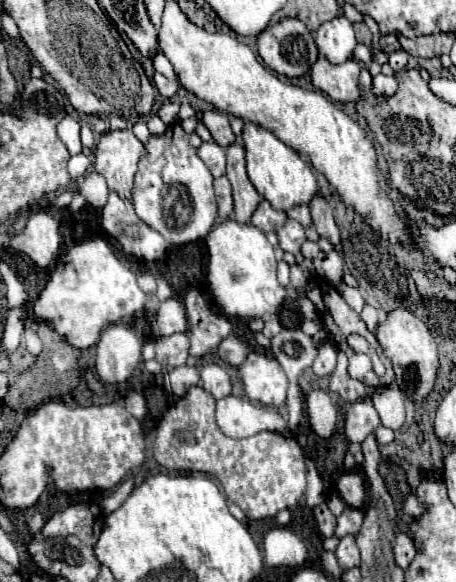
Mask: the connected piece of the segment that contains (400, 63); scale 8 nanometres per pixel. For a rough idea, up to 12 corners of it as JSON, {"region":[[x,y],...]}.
{"region":[[392,52],[388,64],[396,74],[406,68],[408,54]]}

